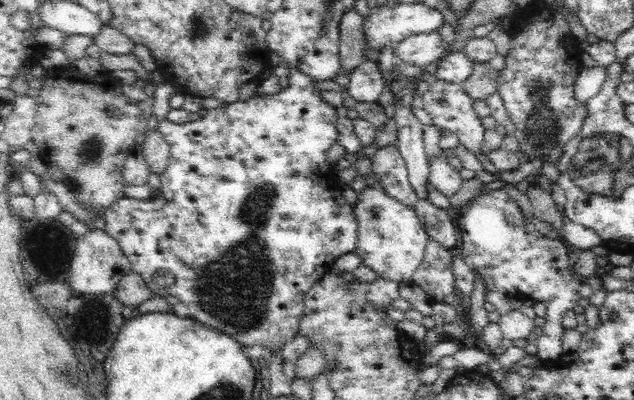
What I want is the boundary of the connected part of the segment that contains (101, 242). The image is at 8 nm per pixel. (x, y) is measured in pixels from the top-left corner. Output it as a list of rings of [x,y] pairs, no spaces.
[[[97,224],[89,228],[76,242],[75,255],[69,270],[69,287],[77,294],[111,294],[117,289],[119,282],[131,272],[131,263],[123,255],[119,243],[105,234],[101,224]]]

